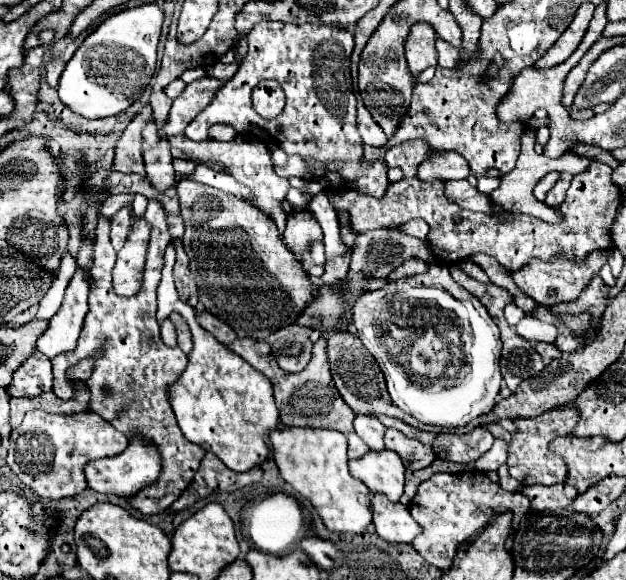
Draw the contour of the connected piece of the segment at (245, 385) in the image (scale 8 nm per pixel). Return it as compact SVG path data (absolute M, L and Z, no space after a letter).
M170 243L165 250L161 284L157 290L157 302L159 302L157 321L161 324L171 312L179 312L191 328L195 348L191 350L187 368L183 370L179 380L175 380L169 386L167 396L171 408L177 416L181 432L189 442L201 446L207 452L213 452L229 470L247 472L267 458L269 448L263 440L263 432L275 430L279 422L271 382L265 374L255 370L233 350L229 350L221 342L215 342L215 338L211 338L211 334L207 334L207 330L199 326L199 322L195 320L195 310L185 302L181 302L175 290L173 278L175 261L176 253Z

